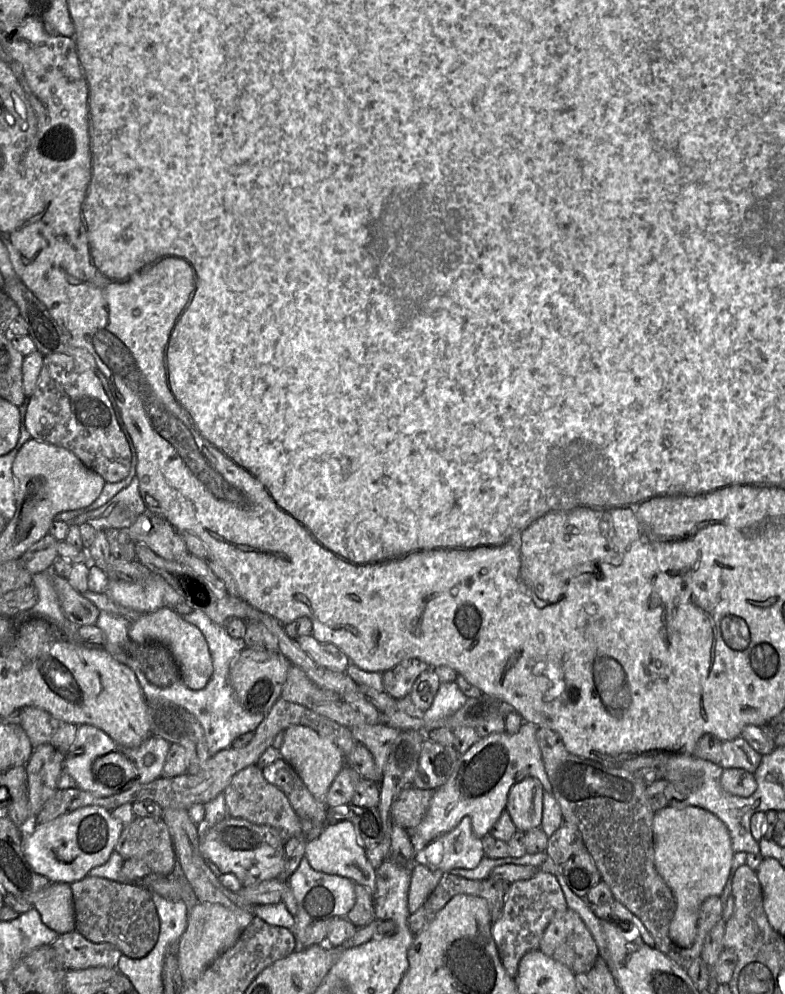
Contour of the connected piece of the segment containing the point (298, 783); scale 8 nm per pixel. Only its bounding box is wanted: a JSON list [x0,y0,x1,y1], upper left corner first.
[262,758,326,823]

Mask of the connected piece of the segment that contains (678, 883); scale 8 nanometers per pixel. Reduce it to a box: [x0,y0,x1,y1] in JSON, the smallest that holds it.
[654,806,735,947]

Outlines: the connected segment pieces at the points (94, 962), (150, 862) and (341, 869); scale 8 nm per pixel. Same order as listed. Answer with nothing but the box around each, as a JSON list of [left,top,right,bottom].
[[51,930,123,970],[115,817,177,875],[305,821,376,899]]

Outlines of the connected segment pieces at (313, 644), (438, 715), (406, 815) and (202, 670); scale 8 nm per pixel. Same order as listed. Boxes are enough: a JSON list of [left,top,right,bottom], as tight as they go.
[[294,635,350,672],[424,683,467,724],[391,785,434,829],[129,607,213,690]]

